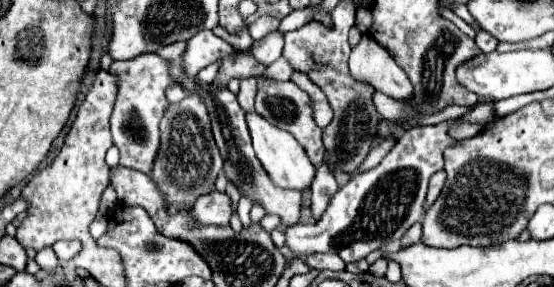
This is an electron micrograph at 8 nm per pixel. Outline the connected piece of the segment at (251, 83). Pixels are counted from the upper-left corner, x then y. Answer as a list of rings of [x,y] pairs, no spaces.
[[[248,77],[248,79],[242,79],[240,81],[240,93],[238,93],[238,103],[240,107],[248,113],[254,109],[254,97],[256,97],[256,79],[254,77]]]

